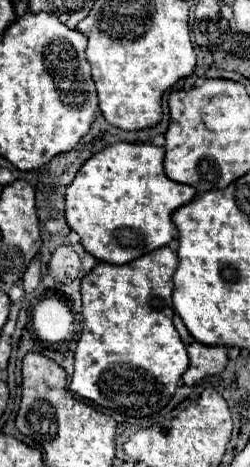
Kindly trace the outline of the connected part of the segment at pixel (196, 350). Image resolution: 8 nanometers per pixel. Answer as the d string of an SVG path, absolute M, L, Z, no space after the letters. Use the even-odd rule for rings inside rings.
M179 316L173 318L173 324L175 324L177 332L181 334L181 340L183 340L183 344L187 348L187 352L189 352L189 360L191 360L187 372L183 374L183 382L187 386L193 386L201 378L211 376L211 374L219 374L219 372L225 370L225 366L229 362L225 346L207 346L207 344L197 342L187 332L187 328L183 326L183 322L181 322Z

